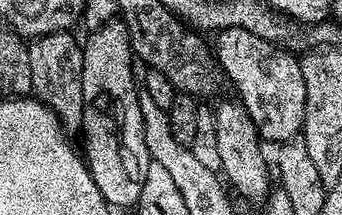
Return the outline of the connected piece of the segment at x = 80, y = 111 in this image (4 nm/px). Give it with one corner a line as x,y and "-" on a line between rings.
72,32
51,33
49,36
36,38
29,46
29,69
31,88
34,96
43,102
48,109
55,113
63,132
69,137
75,136
82,130
84,115
84,87
81,86
83,74
83,48
76,42

